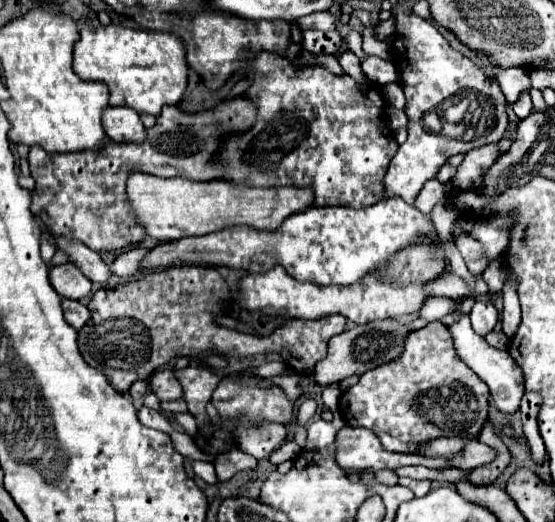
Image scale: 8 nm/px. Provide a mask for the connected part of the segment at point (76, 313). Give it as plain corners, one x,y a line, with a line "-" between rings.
62,300
62,310
64,310
66,322
76,330
80,330
92,316
92,310
78,300

